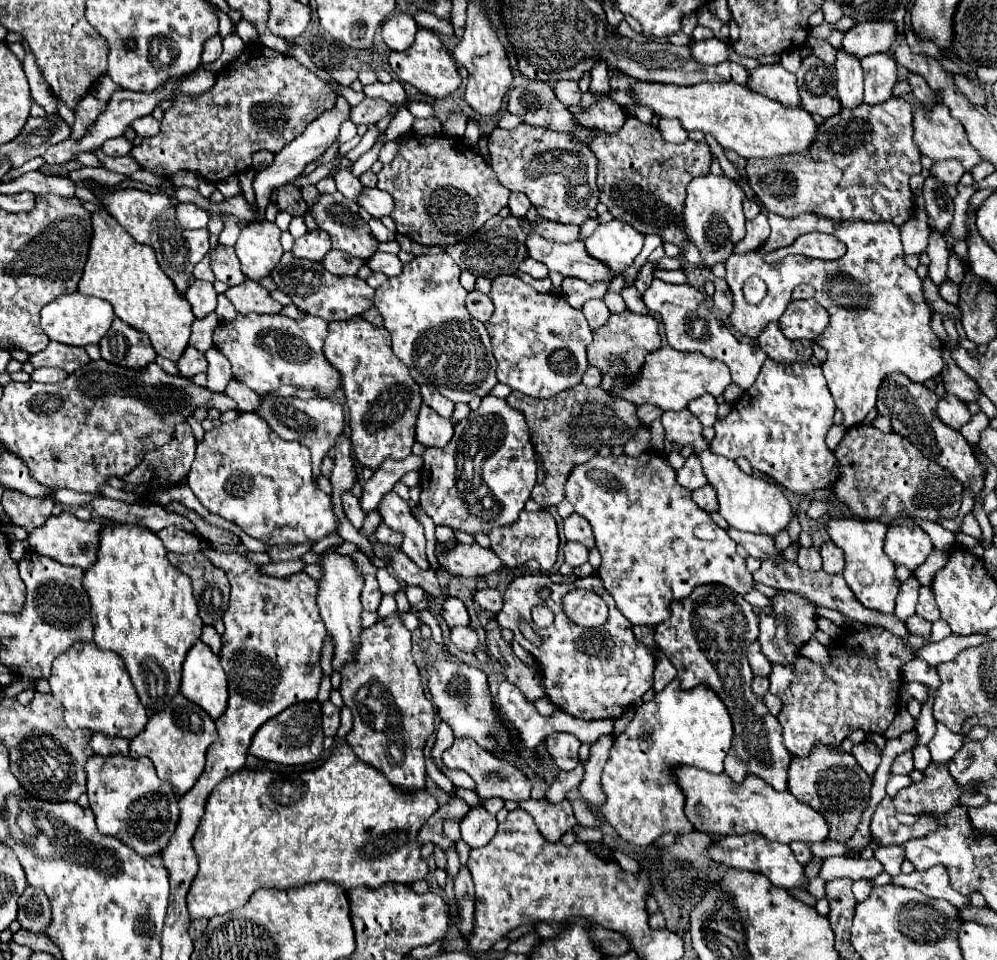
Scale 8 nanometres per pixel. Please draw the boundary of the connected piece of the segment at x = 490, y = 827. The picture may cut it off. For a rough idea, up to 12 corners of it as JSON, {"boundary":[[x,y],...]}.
{"boundary":[[471,807],[461,821],[461,837],[471,847],[487,845],[497,819]]}

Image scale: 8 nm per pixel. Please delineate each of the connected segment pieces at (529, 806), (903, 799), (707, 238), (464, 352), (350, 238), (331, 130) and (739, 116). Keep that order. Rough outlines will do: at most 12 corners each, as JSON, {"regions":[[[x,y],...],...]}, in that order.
{"regions":[[[569,801],[517,805],[533,815],[541,835],[557,843],[577,825]],[[947,765],[895,795],[901,813],[947,813],[961,793]],[[729,177],[687,185],[683,231],[701,269],[745,237],[745,193]],[[449,253],[375,289],[393,353],[453,403],[499,383]],[[339,191],[309,207],[335,249],[359,259],[377,239],[359,207]],[[349,103],[315,119],[255,173],[253,193],[263,217],[271,191],[293,181],[333,145]],[[643,83],[639,105],[743,159],[807,155],[817,123],[743,85]]]}

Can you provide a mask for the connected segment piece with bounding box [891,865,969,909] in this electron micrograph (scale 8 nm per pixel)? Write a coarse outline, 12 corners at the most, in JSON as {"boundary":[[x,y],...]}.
{"boundary":[[945,867],[893,877],[891,883],[947,899],[957,909],[969,899],[949,885]]}

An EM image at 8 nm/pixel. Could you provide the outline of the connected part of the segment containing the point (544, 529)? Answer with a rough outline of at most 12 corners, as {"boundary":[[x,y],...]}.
{"boundary":[[523,511],[513,527],[489,533],[511,569],[557,561],[557,523],[547,511]]}

